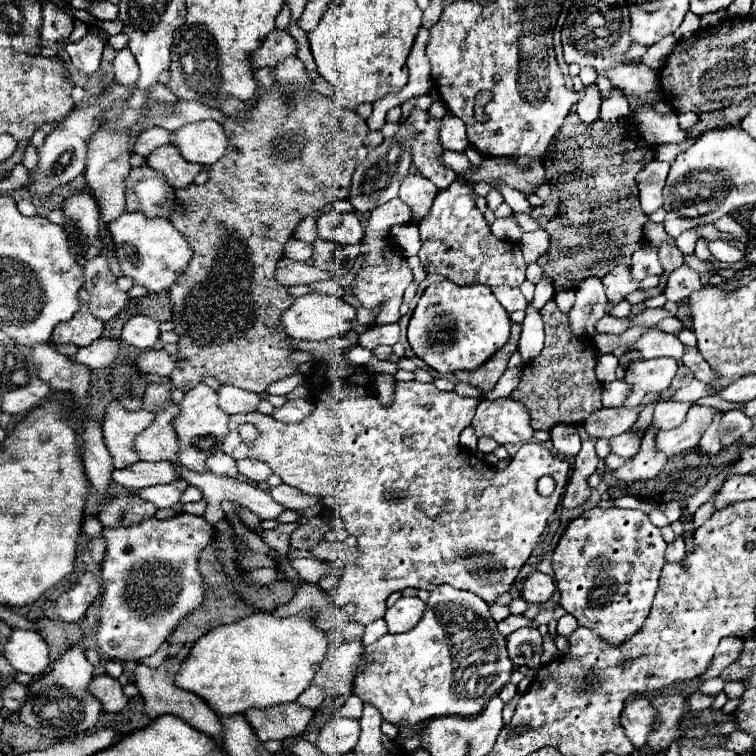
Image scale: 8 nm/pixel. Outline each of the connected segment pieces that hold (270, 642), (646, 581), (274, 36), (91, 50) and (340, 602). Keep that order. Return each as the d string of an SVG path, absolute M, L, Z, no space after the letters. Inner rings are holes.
M259 611L231 625L219 625L191 647L175 683L199 695L221 717L295 701L311 685L327 649L327 635L315 627L315 617L317 611L301 611L287 619Z
M589 509L579 519L571 521L553 551L553 571L557 579L557 587L561 593L561 607L573 615L579 625L597 631L607 643L623 643L631 635L639 631L643 621L649 615L657 579L663 569L663 555L667 543L663 541L661 529L655 527L643 511L633 509Z
M275 29L267 35L263 45L253 53L253 65L259 67L275 67L281 59L297 53L297 41L285 29Z
M89 25L89 33L79 41L79 43L67 43L63 49L69 55L71 63L87 75L93 75L99 69L99 61L101 61L101 53L105 47L105 37L99 33L103 29L99 29L97 25Z
M289 337L289 345L295 351L311 353L315 367L329 367L315 369L311 373L310 399L315 409L307 419L291 425L279 423L271 415L261 413L233 415L229 419L229 435L225 439L223 453L233 459L261 459L283 479L283 483L297 487L307 495L331 495L337 499L345 529L349 535L357 537L357 547L363 555L345 565L339 585L327 593L327 597L331 595L331 603L335 607L343 607L349 601L355 601L357 611L349 621L367 625L375 619L383 619L385 601L393 591L403 591L407 587L433 591L447 583L457 589L473 591L489 605L507 593L561 501L569 479L569 461L551 455L551 451L541 443L527 443L505 469L491 467L459 443L461 431L473 421L479 399L445 393L429 383L395 381L393 401L385 405L377 399L375 390L368 387L373 380L372 374L367 369L357 369L361 365L355 365L345 357L345 353L357 343L347 337L329 341L299 341ZM239 423L253 423L257 427L259 437L251 445L241 441L237 431ZM543 475L551 475L557 483L551 497L541 497L535 489L535 481Z

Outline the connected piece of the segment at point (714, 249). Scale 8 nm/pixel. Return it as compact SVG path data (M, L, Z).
M725 239L707 241L707 247L709 247L711 255L717 261L721 261L721 263L737 263L737 261L743 259L743 253L735 245L731 245L729 241L725 241Z

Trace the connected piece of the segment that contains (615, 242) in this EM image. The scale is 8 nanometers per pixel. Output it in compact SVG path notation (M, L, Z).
M569 115L555 135L551 139L551 145L545 155L545 171L547 181L557 181L559 189L559 215L549 221L543 229L551 235L551 249L539 257L539 267L543 269L543 277L553 281L553 285L565 285L565 283L581 283L587 277L605 277L613 267L617 265L631 265L631 255L643 247L643 225L649 221L649 217L639 207L639 195L637 195L637 183L635 175L647 165L647 161L653 159L655 147L649 145L633 127L629 119L605 123L595 121L591 125L585 125L579 121L577 115Z

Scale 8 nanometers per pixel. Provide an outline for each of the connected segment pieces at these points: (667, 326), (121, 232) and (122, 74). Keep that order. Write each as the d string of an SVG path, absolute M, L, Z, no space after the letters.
M667 317L667 319L659 321L653 329L659 329L659 331L663 331L663 333L677 333L681 327L683 327L683 323L681 323L677 317Z
M125 211L121 217L109 223L109 231L115 241L115 253L119 257L123 275L131 277L135 285L145 287L149 293L171 289L185 271L187 261L193 257L187 239L171 225L169 219L163 217L147 219L143 213Z
M129 49L117 51L117 57L113 59L113 67L115 67L115 81L117 83L133 85L139 77L139 65Z

